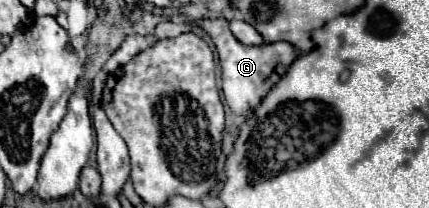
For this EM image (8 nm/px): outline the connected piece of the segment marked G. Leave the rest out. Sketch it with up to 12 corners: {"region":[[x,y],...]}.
{"region":[[223,18],[217,46],[229,108],[251,116],[297,58],[287,42],[245,46]]}

